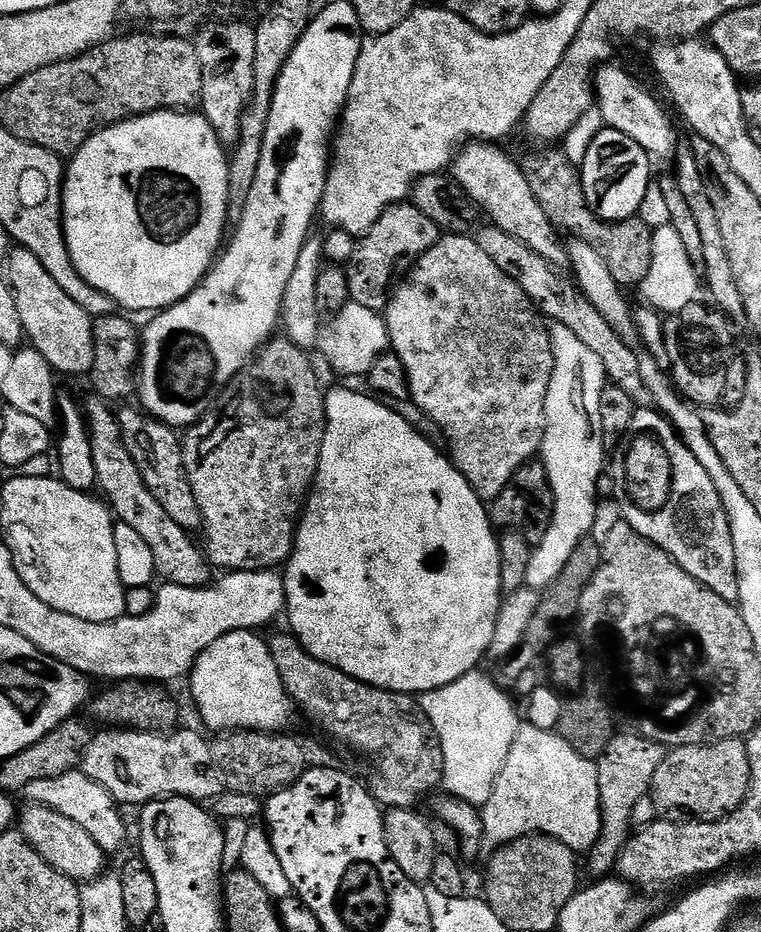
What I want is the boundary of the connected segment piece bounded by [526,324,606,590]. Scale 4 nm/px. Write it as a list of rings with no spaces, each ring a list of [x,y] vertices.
[[[552,324],[550,331],[556,365],[550,378],[550,390],[546,394],[546,430],[538,456],[550,478],[550,491],[554,494],[554,514],[550,530],[546,530],[546,538],[542,538],[539,546],[533,547],[530,571],[526,573],[527,587],[537,590],[549,588],[558,574],[566,570],[566,562],[570,562],[570,554],[574,554],[578,542],[589,539],[591,532],[588,531],[596,524],[598,478],[606,468],[606,449],[602,434],[602,390],[606,386],[606,373],[602,362],[598,354],[594,354],[594,350],[590,350],[590,346],[586,346],[582,338],[578,338],[574,330],[561,324]]]

